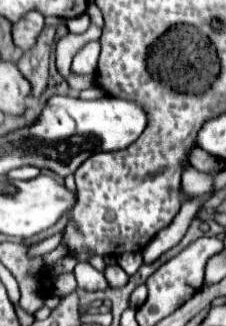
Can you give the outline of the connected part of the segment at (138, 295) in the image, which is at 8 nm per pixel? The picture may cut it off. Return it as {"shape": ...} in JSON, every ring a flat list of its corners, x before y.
{"shape":[[145,285,138,286,130,296,130,305,129,307,138,308,140,307,147,299,148,290]]}

